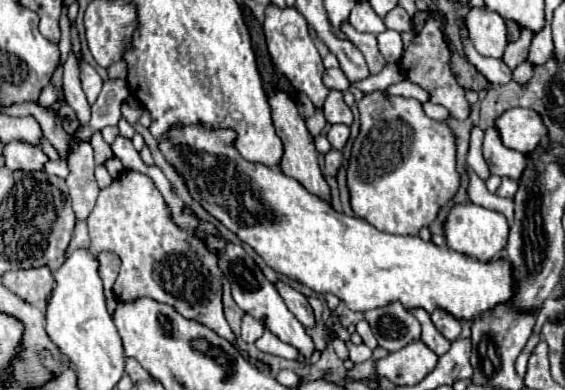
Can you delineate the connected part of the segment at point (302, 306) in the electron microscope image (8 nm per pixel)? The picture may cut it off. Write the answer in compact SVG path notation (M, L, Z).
M278 282L276 284L276 290L280 292L280 296L284 298L288 310L298 318L298 322L304 326L304 328L314 328L316 326L316 318L314 318L314 312L312 312L312 306L308 302L308 298L304 294L300 294L298 290L290 288L288 284L284 282Z

